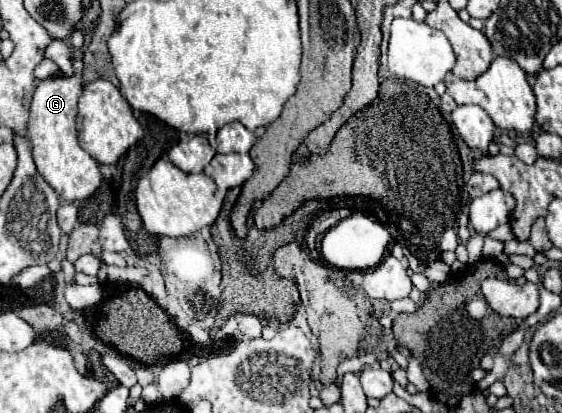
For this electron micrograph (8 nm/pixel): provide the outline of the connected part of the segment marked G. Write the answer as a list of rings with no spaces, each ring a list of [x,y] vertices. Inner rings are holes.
[[[76,74],[72,78],[46,78],[36,86],[30,106],[28,120],[28,136],[32,144],[34,164],[40,176],[56,190],[56,194],[64,202],[84,200],[102,184],[100,164],[80,148],[76,136],[76,112],[78,112],[78,96],[82,90],[82,76]]]

